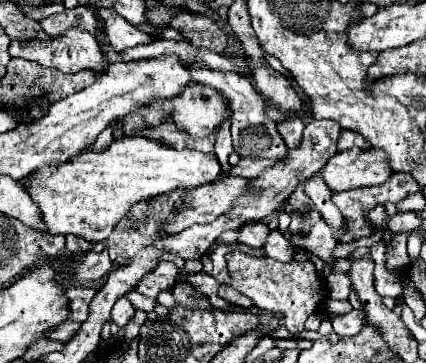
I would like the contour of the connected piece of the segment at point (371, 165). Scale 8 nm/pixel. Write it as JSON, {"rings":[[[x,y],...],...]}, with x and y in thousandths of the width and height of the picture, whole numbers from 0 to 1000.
{"rings":[[[840,405],[789,421],[751,466],[751,488],[779,526],[892,510],[915,488],[915,477],[920,466],[911,466],[911,438],[892,410],[850,416]]]}

